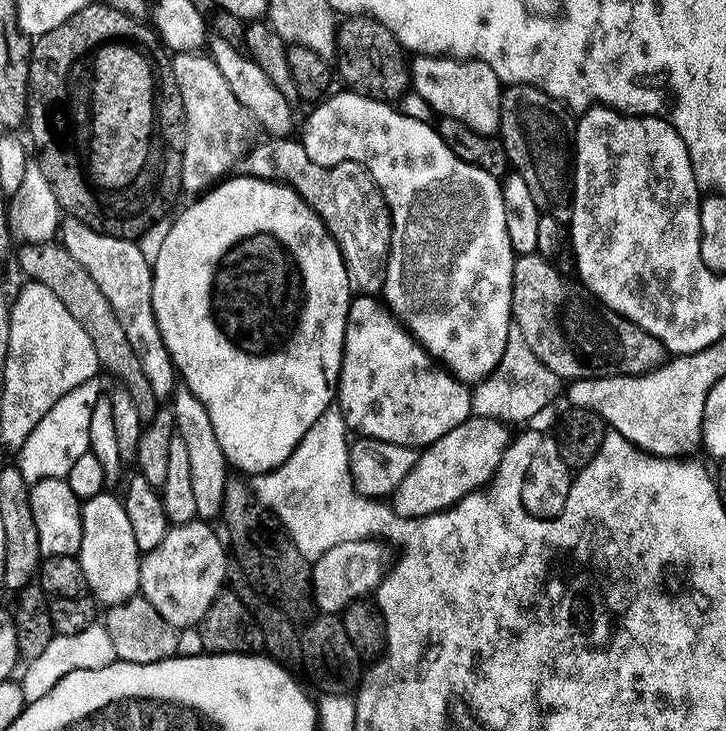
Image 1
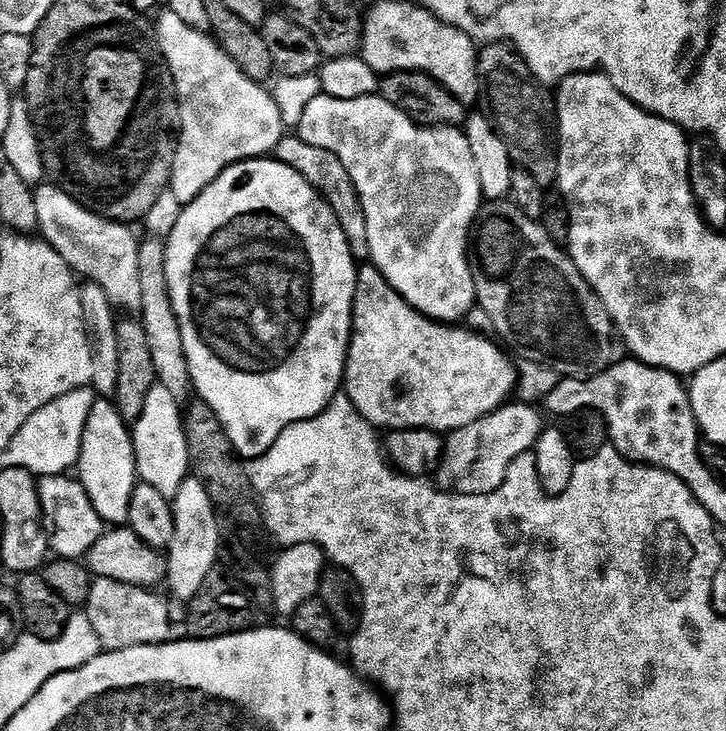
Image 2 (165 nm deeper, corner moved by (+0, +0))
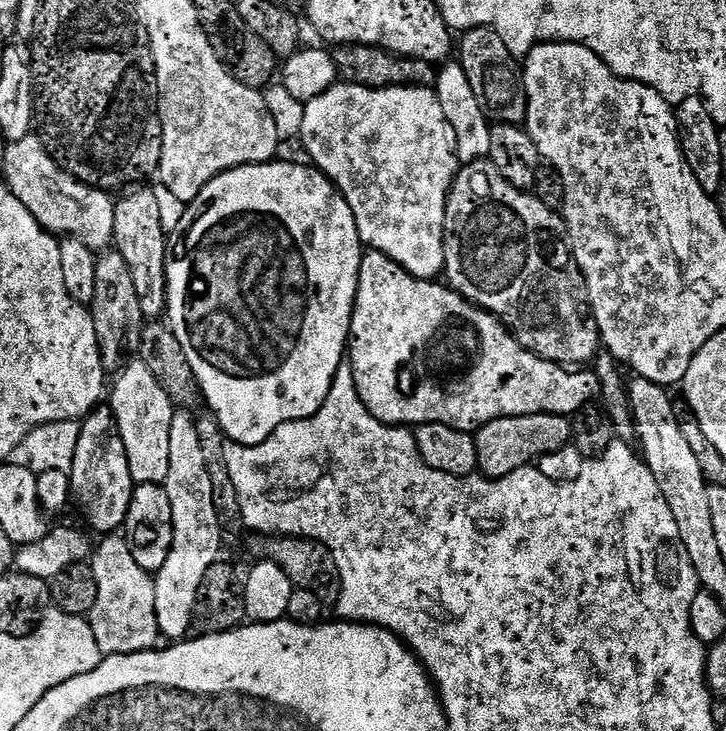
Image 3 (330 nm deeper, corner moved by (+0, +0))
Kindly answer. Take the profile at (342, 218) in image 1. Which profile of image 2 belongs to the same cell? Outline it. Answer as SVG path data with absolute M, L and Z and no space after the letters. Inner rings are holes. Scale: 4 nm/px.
M285 134L280 139L274 153L275 159L282 161L290 170L298 170L310 186L314 186L316 191L326 203L334 210L342 230L352 247L352 255L357 261L364 262L369 259L368 239L366 238L366 214L362 210L362 202L350 174L346 174L346 166L330 150L322 150L322 146L310 146L298 134Z

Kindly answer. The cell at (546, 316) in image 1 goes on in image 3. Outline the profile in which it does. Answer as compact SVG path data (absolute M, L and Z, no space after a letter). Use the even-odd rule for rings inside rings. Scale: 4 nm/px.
M472 158L468 164L459 169L456 178L448 189L448 201L446 202L446 218L444 219L444 271L447 283L455 288L461 296L472 301L473 305L485 308L487 312L497 316L504 323L505 328L516 337L516 340L524 347L535 352L537 356L544 360L555 360L557 364L565 366L580 366L593 359L601 349L602 341L600 331L596 328L596 322L592 319L592 308L588 304L588 287L584 281L584 275L580 272L580 267L576 265L576 259L572 256L572 250L564 227L564 217L559 211L556 212L544 200L539 200L536 196L531 196L531 191L523 188L516 188L500 172L488 158Z

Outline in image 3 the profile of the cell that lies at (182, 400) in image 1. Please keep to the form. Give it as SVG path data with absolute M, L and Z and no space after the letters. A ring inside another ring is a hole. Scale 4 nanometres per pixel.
M152 186L136 188L125 194L121 200L115 201L114 241L115 251L126 258L126 266L130 266L130 274L134 277L134 290L138 290L138 302L142 306L142 314L147 321L155 321L165 315L168 307L168 279L166 278L166 221L158 210L158 201Z

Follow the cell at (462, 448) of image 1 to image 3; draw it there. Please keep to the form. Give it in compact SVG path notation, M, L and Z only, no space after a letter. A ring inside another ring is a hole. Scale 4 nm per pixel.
M541 410L538 414L529 416L500 416L481 424L474 436L479 471L488 478L505 476L515 468L531 465L535 456L567 445L572 438L572 422L567 415L560 415L564 414Z

